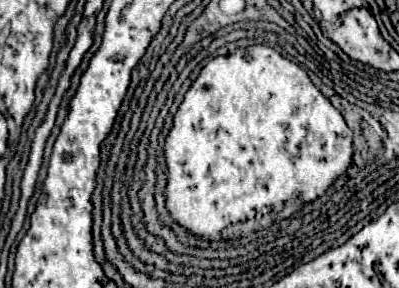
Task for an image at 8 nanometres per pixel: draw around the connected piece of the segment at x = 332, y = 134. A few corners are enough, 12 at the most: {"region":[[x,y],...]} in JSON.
{"region":[[209,60],[165,138],[165,208],[233,240],[351,166],[307,72]]}

